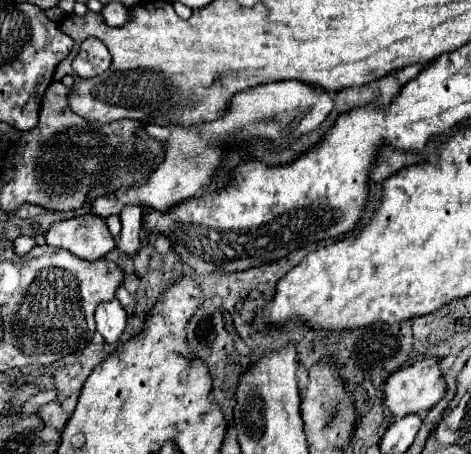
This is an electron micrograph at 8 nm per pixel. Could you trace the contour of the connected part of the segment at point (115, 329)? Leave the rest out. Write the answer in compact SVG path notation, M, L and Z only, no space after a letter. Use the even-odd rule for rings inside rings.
M115 298L115 300L99 304L99 308L95 310L95 322L97 322L97 332L101 332L105 342L115 344L125 330L127 314L123 306L119 304L119 300Z

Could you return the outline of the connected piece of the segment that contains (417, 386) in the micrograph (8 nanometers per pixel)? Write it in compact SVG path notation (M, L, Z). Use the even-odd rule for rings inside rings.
M431 356L419 362L413 362L409 366L403 366L399 372L391 374L385 384L385 404L393 412L393 416L401 418L407 414L427 414L445 394L447 394L447 382L443 378L443 372L439 368L441 358Z

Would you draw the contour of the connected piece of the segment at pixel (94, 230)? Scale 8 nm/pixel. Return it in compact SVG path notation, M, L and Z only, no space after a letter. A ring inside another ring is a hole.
M83 214L77 218L53 222L45 234L49 246L59 246L73 252L83 260L103 258L109 250L115 248L115 240L97 214Z

